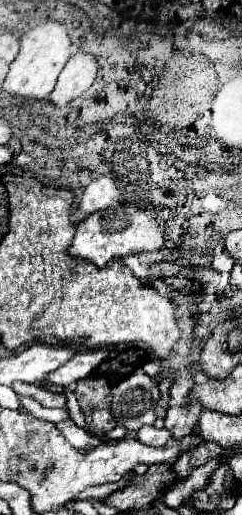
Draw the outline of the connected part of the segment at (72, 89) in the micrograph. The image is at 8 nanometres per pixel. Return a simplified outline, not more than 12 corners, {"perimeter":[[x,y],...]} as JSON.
{"perimeter":[[77,51],[57,79],[51,103],[65,107],[93,85],[99,63]]}

